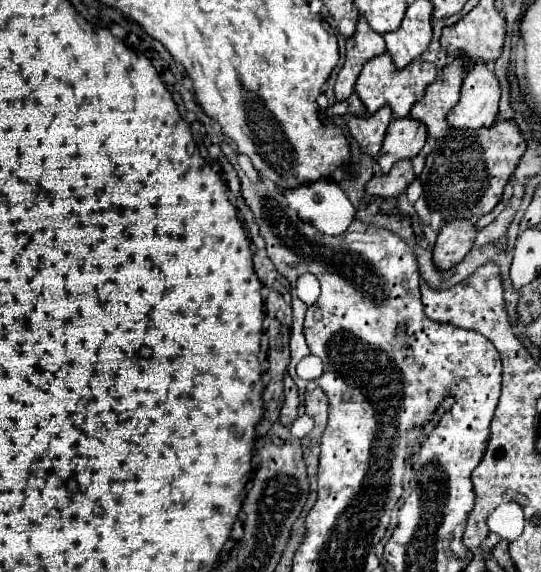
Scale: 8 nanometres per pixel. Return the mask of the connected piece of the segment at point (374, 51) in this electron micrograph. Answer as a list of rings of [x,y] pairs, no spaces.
[[[359,18],[355,34],[347,40],[347,56],[345,64],[335,80],[335,98],[337,102],[347,100],[353,94],[355,82],[359,78],[359,72],[365,62],[371,58],[377,58],[385,54],[385,42],[383,36],[373,32],[365,18]]]

